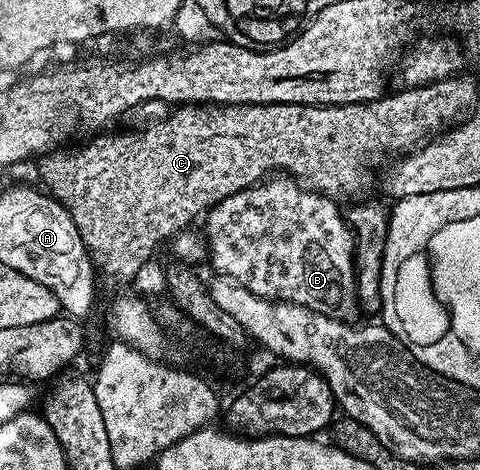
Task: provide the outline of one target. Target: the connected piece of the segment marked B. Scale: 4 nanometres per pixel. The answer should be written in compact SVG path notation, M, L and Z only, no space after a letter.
M275 175L264 180L258 185L252 185L250 189L241 191L229 199L225 199L214 209L206 214L207 233L209 238L209 261L212 261L220 269L224 278L230 279L244 285L255 295L261 295L270 301L288 301L294 305L304 305L305 307L324 313L326 317L334 317L336 321L347 321L351 312L357 309L357 290L355 288L355 235L352 226L347 226L345 218L339 214L340 206L332 198L324 197L321 193L316 193L310 187L304 187L290 175Z

